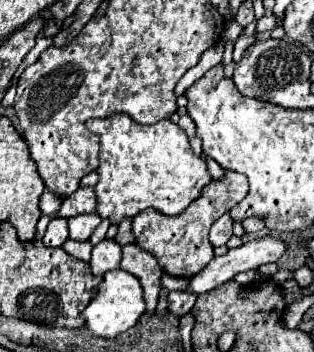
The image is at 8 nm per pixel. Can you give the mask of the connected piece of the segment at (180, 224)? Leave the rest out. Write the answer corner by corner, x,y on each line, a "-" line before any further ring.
226,171
226,177
222,181
210,183
210,187
202,191
202,199
194,201
182,215
176,215
174,219
166,219
166,215
158,215
158,211
142,211
142,215
136,215
132,219
132,233
136,237
136,245
152,253
158,259
164,273
174,277
196,275
214,257
212,245
208,241
208,231
212,223
220,215
228,213
238,201
242,201
246,193
248,193
246,177
234,171

